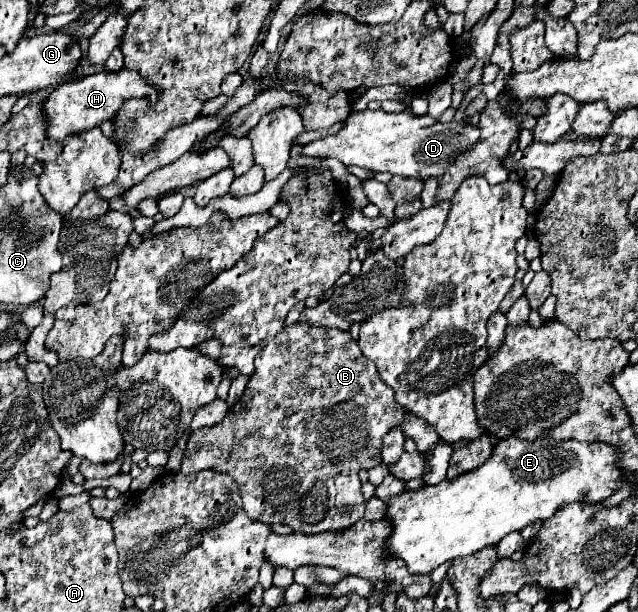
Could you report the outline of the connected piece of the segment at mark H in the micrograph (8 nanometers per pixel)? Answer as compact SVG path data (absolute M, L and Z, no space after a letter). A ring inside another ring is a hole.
M118 70L118 72L102 72L92 74L78 80L66 80L58 88L54 88L44 102L44 112L50 118L48 128L48 140L64 140L70 134L82 134L84 130L92 130L100 126L106 120L114 120L118 116L118 110L122 102L132 98L144 98L150 102L150 106L156 104L160 96L160 90L146 82L136 70Z

